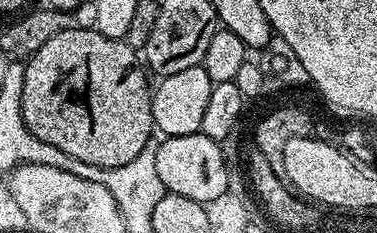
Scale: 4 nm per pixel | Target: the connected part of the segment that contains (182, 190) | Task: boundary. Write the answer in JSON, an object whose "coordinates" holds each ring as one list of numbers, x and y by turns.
{"coordinates":[[202,133,169,135,163,144,155,147,157,177,161,177,164,192,189,197,189,201,206,204,228,194,227,163,223,160,224,148]]}

